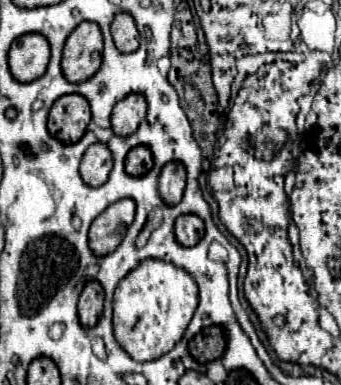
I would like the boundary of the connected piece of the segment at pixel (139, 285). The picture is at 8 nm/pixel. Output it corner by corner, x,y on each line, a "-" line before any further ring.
143,260
115,288
113,332
119,346
139,362
155,360
167,354
187,330
199,300
195,280
181,268
163,260

